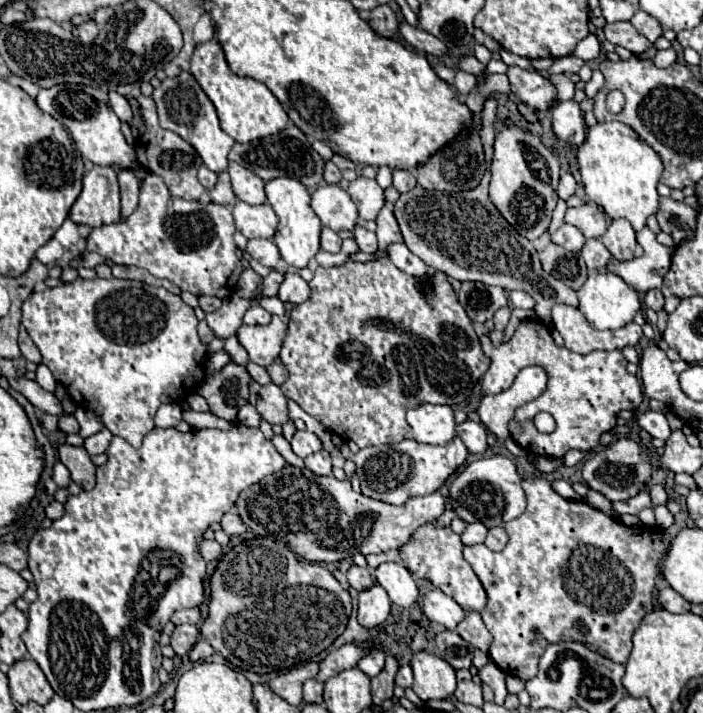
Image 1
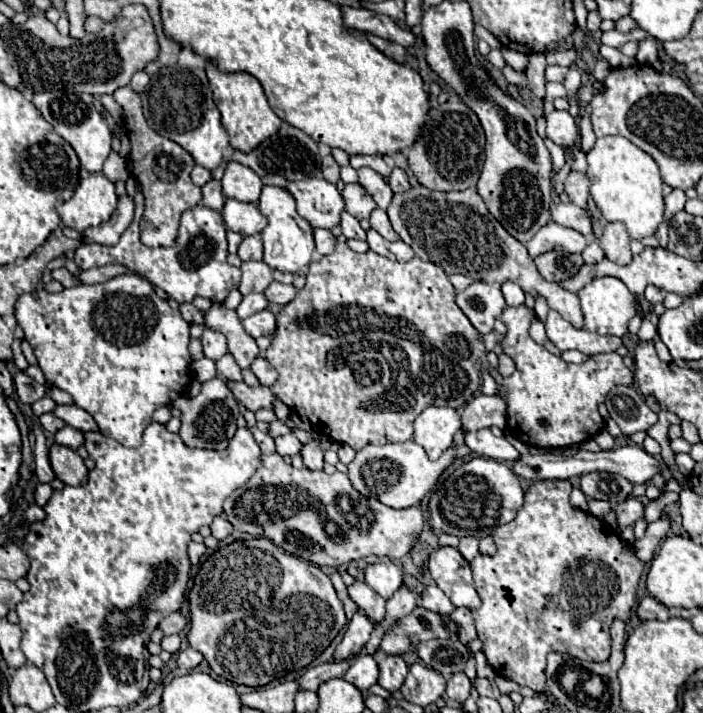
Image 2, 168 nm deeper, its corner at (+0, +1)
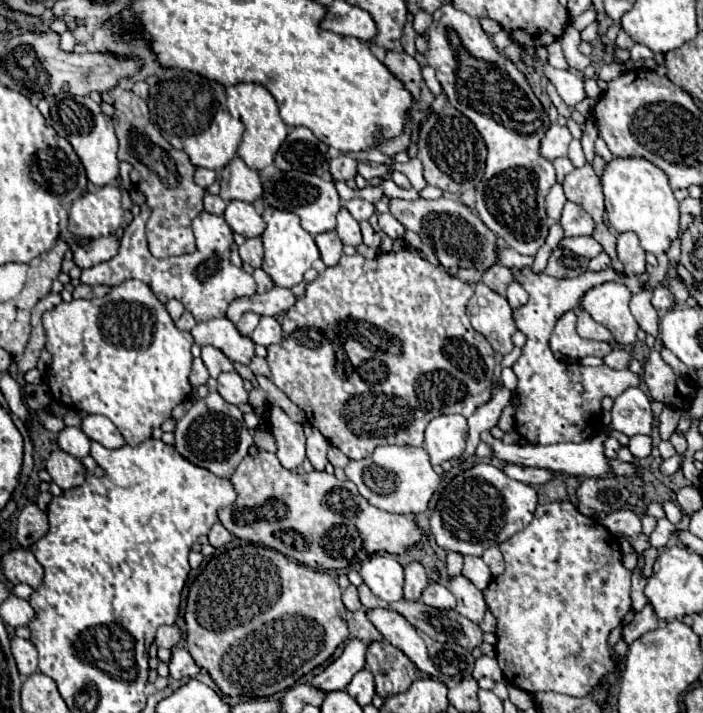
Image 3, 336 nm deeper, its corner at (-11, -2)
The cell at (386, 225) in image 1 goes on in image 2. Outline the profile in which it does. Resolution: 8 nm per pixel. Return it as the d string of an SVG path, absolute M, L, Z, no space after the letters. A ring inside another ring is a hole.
M375 209L375 211L371 213L371 217L369 217L369 223L371 223L371 227L373 227L381 237L385 237L387 241L397 241L397 239L399 239L399 235L393 231L393 227L391 227L391 223L389 223L389 217L387 217L387 213L385 213L383 209Z

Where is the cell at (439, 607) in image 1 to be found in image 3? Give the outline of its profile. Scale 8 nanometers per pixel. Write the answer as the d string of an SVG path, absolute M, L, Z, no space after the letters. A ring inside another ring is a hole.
M438 582L428 584L428 588L424 590L424 596L422 596L422 602L426 606L440 608L440 610L454 610L456 608L456 600L454 600L452 592L444 584L438 584Z

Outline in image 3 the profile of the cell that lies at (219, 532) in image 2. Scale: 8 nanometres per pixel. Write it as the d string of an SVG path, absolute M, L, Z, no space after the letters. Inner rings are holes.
M220 522L214 524L212 530L210 530L210 534L208 534L208 540L210 540L210 544L212 544L214 548L222 548L222 546L230 544L232 538L234 538L234 536L232 536Z

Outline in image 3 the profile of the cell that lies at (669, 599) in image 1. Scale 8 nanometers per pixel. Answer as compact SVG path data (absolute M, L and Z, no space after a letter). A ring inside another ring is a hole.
M646 604L646 606L634 616L634 620L624 628L622 636L624 636L624 640L626 640L628 644L632 644L636 638L640 638L642 634L646 634L648 630L656 630L658 626L660 626L660 620L658 620L656 612L652 610L650 604Z

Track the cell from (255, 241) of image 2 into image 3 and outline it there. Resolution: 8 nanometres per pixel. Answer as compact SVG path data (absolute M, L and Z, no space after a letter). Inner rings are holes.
M246 238L246 242L240 246L240 258L244 262L248 262L254 268L262 266L262 258L264 258L264 244L262 238Z

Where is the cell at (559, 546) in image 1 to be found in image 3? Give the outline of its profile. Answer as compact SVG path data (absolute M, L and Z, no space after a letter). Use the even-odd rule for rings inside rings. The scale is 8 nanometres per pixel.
M554 500L538 504L534 520L498 548L504 554L506 570L494 576L482 594L496 618L496 658L504 676L510 684L530 694L550 690L588 696L608 672L620 666L620 660L614 660L610 652L608 636L630 612L632 572L622 564L618 538L594 518L580 514L570 500Z

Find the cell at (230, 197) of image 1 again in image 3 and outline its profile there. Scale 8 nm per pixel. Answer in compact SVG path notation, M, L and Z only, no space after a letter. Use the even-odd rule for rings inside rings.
M208 192L208 194L204 196L204 210L210 212L210 214L222 214L222 212L226 210L226 202L224 202L220 196Z

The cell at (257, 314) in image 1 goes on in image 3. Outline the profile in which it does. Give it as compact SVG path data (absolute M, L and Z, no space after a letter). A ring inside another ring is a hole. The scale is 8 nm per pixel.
M262 316L260 318L260 324L256 326L256 330L252 332L252 340L256 344L264 344L264 346L270 346L270 344L276 344L282 340L282 328L280 328L280 322L274 318L274 316Z

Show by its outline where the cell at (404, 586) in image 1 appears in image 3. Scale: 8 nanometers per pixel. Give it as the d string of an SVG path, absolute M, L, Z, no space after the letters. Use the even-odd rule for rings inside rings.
M374 554L362 562L360 574L368 588L384 602L398 602L402 598L404 568L390 554Z

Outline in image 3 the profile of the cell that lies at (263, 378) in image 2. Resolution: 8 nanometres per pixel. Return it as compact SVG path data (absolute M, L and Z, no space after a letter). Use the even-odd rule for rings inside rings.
M254 356L254 358L252 358L252 364L250 364L250 370L252 370L256 376L258 376L258 374L262 374L262 376L270 378L270 366L268 366L266 358Z

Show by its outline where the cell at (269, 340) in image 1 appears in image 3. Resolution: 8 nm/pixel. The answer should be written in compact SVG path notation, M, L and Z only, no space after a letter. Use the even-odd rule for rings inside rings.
M212 318L208 322L198 322L192 328L192 336L200 346L212 344L220 348L232 362L250 364L254 358L254 342L236 330L236 324L228 318Z

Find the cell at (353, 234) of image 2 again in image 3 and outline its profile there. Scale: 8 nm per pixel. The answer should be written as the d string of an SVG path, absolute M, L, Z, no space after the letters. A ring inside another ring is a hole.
M342 208L342 210L338 212L336 220L338 220L336 232L338 232L338 236L340 236L340 240L342 240L344 244L350 244L350 246L362 244L360 224L358 224L358 220L352 218L352 214L350 214L346 208Z

